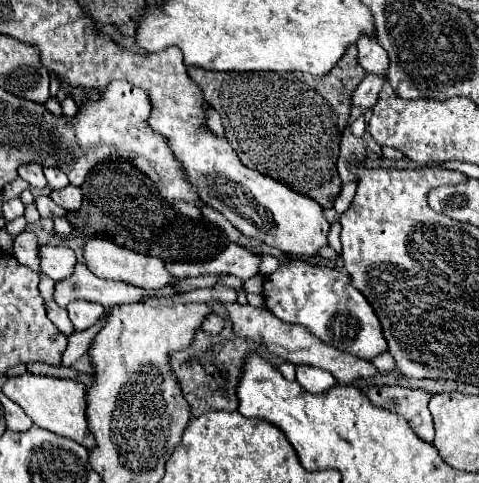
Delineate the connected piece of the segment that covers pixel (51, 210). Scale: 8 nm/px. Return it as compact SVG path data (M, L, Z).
M40 195L38 197L38 211L40 211L42 217L50 217L50 219L52 217L64 217L66 215L66 211L62 207L54 205L54 201L50 201L48 195Z

